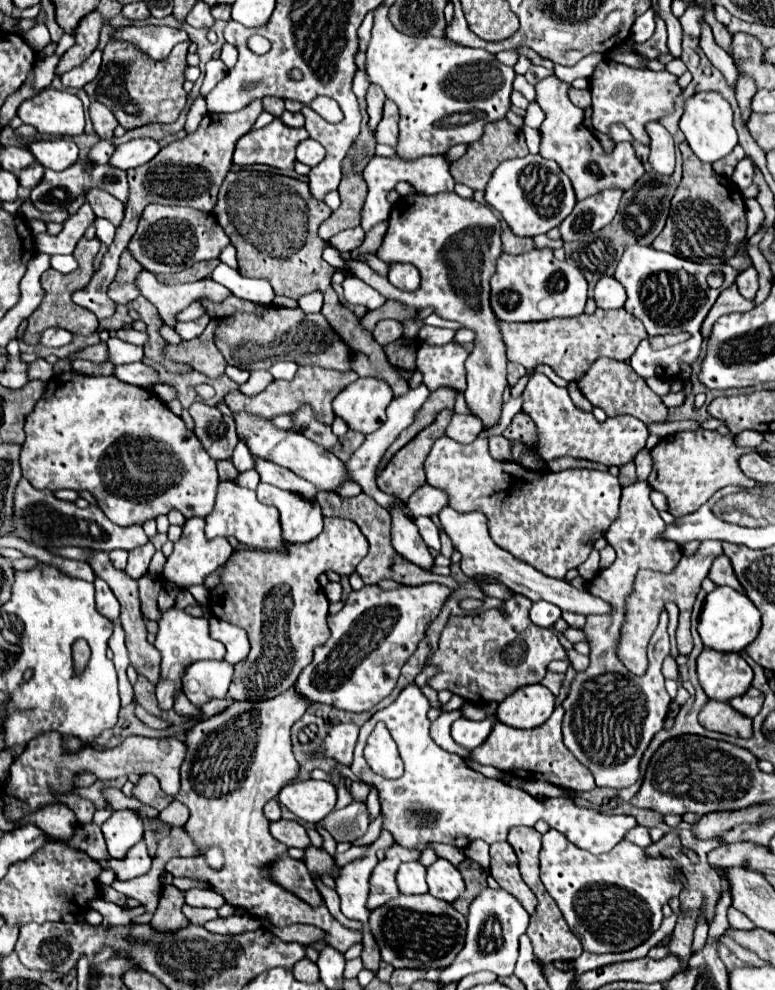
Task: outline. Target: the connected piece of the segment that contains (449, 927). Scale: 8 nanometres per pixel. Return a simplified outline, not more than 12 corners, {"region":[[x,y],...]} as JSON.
{"region":[[401,894],[369,930],[393,968],[445,968],[467,920],[431,894]]}

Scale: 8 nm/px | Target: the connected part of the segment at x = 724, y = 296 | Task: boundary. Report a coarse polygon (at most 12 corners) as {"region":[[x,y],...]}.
{"region":[[737,286],[723,290],[709,310],[701,336],[707,340],[719,316],[745,312],[755,306],[745,300]]}

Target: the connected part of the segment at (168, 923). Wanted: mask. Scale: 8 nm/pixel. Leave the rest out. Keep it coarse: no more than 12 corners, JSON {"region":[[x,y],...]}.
{"region":[[163,888],[151,920],[161,932],[189,926],[181,912],[183,892]]}

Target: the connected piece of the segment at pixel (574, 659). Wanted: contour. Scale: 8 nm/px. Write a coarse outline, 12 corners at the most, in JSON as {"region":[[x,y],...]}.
{"region":[[567,650],[569,662],[575,670],[585,670],[589,666],[589,658]]}

